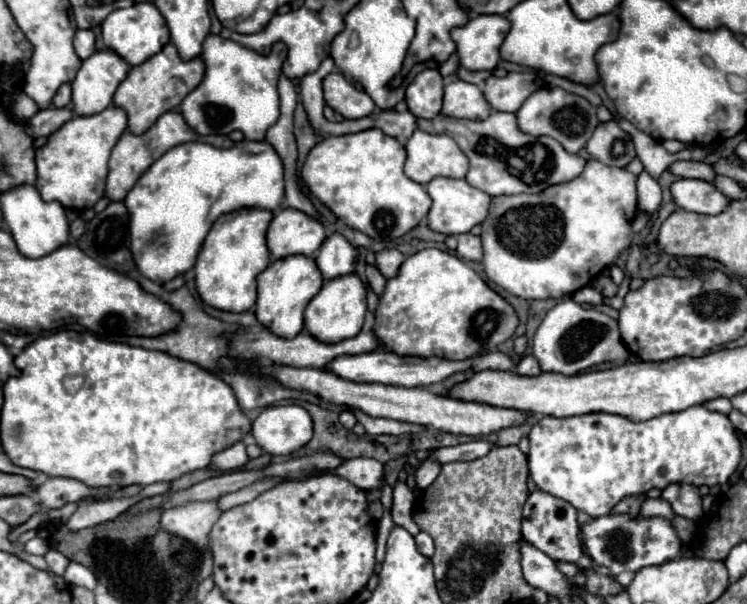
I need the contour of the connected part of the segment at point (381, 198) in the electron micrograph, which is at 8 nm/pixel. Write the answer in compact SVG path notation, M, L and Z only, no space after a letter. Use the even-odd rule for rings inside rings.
M378 128L356 132L356 134L344 134L344 136L326 136L320 140L306 158L302 166L302 180L310 188L310 192L326 204L340 220L344 220L350 228L364 232L370 238L402 238L410 230L414 230L422 218L428 216L432 200L426 188L414 180L410 180L404 174L404 162L406 162L406 150L404 146L394 140L392 136L386 136L384 132L378 132Z

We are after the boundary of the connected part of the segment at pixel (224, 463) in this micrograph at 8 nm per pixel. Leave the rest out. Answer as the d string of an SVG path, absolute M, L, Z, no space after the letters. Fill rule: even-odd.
M238 442L238 444L226 448L224 452L220 452L218 456L214 456L214 460L212 460L210 466L214 470L218 470L218 472L224 472L224 470L236 470L236 468L240 468L242 464L246 464L246 460L248 460L246 446L244 446L244 442Z

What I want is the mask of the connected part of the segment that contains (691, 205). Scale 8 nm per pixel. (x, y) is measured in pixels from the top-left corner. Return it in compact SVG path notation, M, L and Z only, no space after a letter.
M676 180L670 188L674 202L690 212L720 214L728 208L730 200L710 182L704 180Z

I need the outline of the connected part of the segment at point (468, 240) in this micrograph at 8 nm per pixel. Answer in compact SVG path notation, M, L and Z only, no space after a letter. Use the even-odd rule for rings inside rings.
M460 234L456 236L458 240L458 248L456 248L456 254L464 260L482 260L484 256L484 250L482 250L482 240L474 234Z

